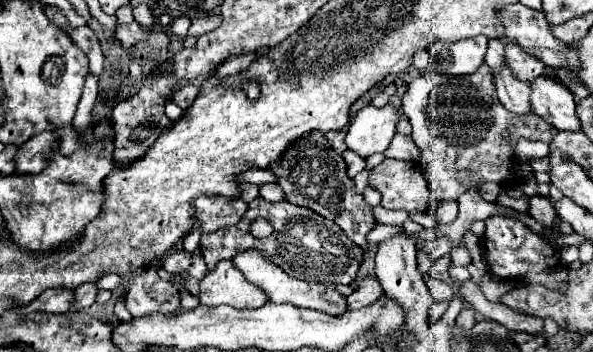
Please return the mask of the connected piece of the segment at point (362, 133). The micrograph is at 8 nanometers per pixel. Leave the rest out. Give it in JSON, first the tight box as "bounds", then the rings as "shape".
{"bounds":[346,103,404,157],"shape":[[[390,103],[384,107],[368,105],[360,109],[346,133],[348,149],[356,151],[360,157],[370,157],[378,151],[386,151],[392,137],[396,135],[400,115],[404,115],[402,107],[396,109]]]}

